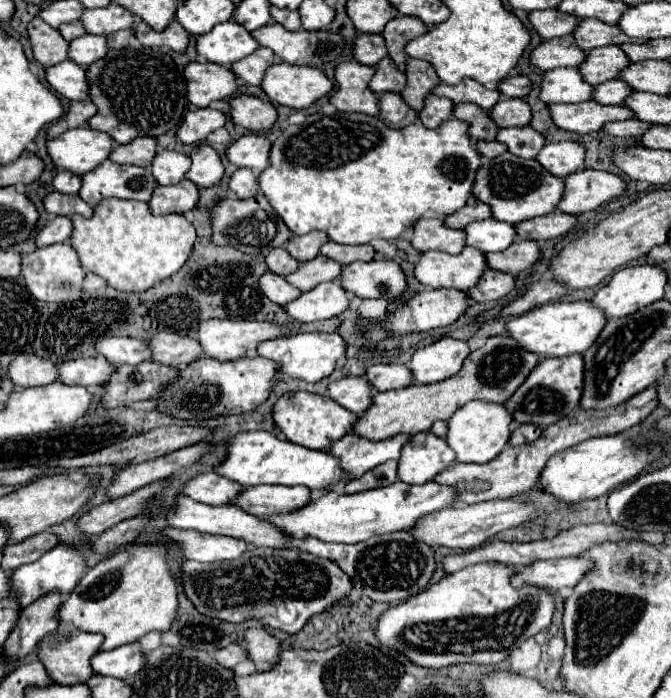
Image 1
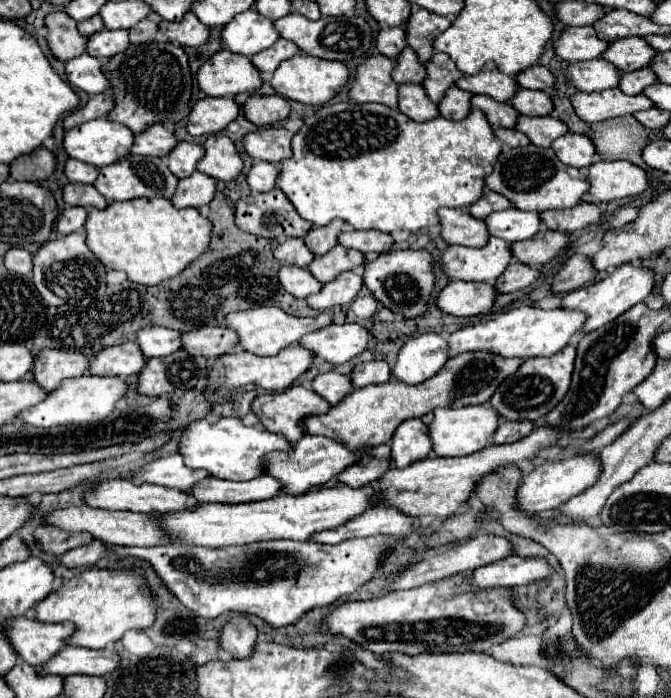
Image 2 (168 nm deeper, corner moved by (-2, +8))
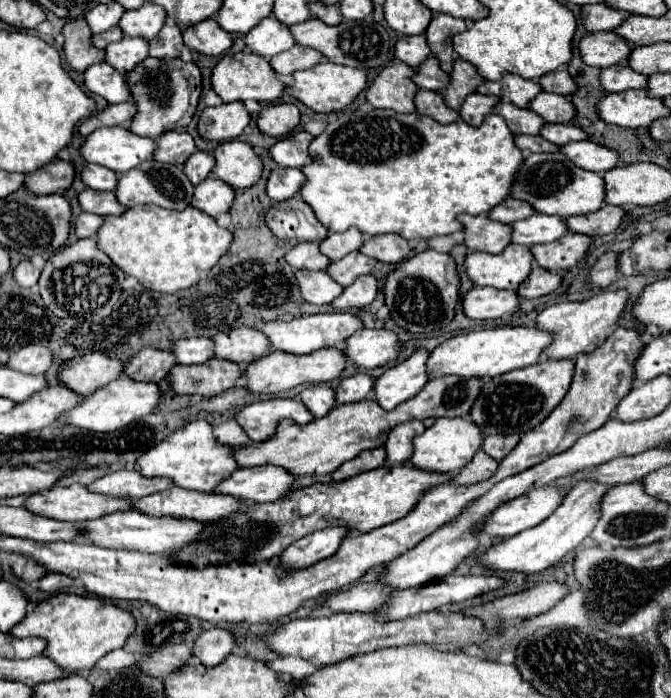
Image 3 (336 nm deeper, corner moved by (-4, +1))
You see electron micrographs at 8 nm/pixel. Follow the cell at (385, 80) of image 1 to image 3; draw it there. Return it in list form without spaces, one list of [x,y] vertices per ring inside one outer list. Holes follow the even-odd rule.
[[[430,56],[430,58],[418,68],[418,74],[414,76],[414,80],[416,80],[416,84],[418,84],[422,90],[438,90],[438,92],[442,92],[442,90],[448,86],[450,76],[440,70],[438,58]]]

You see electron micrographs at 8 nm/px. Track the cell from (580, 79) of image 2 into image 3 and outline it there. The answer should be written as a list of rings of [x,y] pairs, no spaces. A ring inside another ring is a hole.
[[[616,64],[602,70],[600,84],[604,92],[624,92],[632,88],[644,88],[648,84],[648,76],[632,70],[628,64]]]

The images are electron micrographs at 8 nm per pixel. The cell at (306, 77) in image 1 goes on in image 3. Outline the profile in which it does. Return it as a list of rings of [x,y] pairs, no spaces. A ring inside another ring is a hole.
[[[324,60],[316,64],[314,68],[308,70],[298,70],[294,72],[294,84],[290,86],[292,96],[304,102],[308,108],[314,112],[338,112],[344,110],[352,100],[368,86],[368,74],[360,68],[350,68],[350,66],[340,66],[330,60]]]

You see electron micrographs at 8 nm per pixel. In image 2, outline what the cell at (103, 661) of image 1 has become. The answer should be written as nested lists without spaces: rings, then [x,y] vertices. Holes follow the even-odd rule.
[[[66,647],[62,649],[40,673],[64,673],[64,675],[108,675],[120,665],[120,655],[114,649],[86,649],[86,647]]]

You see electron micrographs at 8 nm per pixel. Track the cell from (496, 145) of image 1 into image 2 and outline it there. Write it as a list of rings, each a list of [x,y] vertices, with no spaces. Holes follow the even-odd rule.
[[[494,129],[494,135],[498,137],[498,141],[502,141],[508,147],[522,147],[522,145],[530,143],[526,139],[526,135],[518,133],[516,129]]]

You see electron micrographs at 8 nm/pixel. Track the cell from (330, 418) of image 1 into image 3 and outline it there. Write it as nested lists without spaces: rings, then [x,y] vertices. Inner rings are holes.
[[[262,400],[244,406],[236,414],[236,422],[242,426],[246,436],[252,442],[262,442],[276,430],[276,424],[282,418],[290,418],[298,424],[308,424],[314,416],[304,408],[300,400]]]

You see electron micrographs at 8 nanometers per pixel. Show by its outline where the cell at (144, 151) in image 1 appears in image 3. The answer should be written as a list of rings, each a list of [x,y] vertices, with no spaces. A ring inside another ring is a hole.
[[[164,132],[164,136],[156,138],[156,152],[154,152],[154,158],[160,160],[160,162],[168,162],[168,164],[178,164],[182,166],[190,154],[196,152],[196,144],[194,144],[194,138],[188,134],[188,132]]]

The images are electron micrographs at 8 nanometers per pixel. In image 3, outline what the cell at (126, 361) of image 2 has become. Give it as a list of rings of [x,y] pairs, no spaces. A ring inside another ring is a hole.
[[[144,348],[128,362],[128,372],[124,374],[142,382],[160,382],[170,376],[170,370],[176,364],[178,362],[172,350]]]

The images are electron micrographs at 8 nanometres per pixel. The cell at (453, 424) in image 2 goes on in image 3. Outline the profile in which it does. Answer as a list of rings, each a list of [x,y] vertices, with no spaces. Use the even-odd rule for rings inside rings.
[[[438,418],[432,428],[426,428],[424,434],[414,438],[414,452],[406,464],[412,468],[420,468],[424,472],[436,474],[452,474],[456,468],[462,468],[472,460],[472,456],[480,450],[484,436],[480,436],[480,428],[466,418]]]

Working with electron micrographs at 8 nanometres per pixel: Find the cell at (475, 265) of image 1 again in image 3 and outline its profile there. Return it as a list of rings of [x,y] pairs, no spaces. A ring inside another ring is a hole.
[[[510,244],[502,254],[470,252],[464,266],[476,286],[516,290],[528,278],[532,262],[534,256],[528,246]]]

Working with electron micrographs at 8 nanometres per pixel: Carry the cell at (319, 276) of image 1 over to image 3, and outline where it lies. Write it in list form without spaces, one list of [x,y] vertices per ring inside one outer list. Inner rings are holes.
[[[354,252],[354,254],[344,256],[342,260],[332,262],[330,268],[328,268],[328,272],[342,286],[350,286],[358,276],[370,274],[376,262],[378,260],[374,260],[374,258],[370,258],[370,256],[362,254],[362,252]]]

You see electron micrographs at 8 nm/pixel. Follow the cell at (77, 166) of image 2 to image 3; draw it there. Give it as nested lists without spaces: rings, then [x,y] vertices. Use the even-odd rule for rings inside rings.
[[[86,164],[86,168],[82,170],[82,180],[88,188],[94,190],[116,190],[118,174],[100,164]]]

